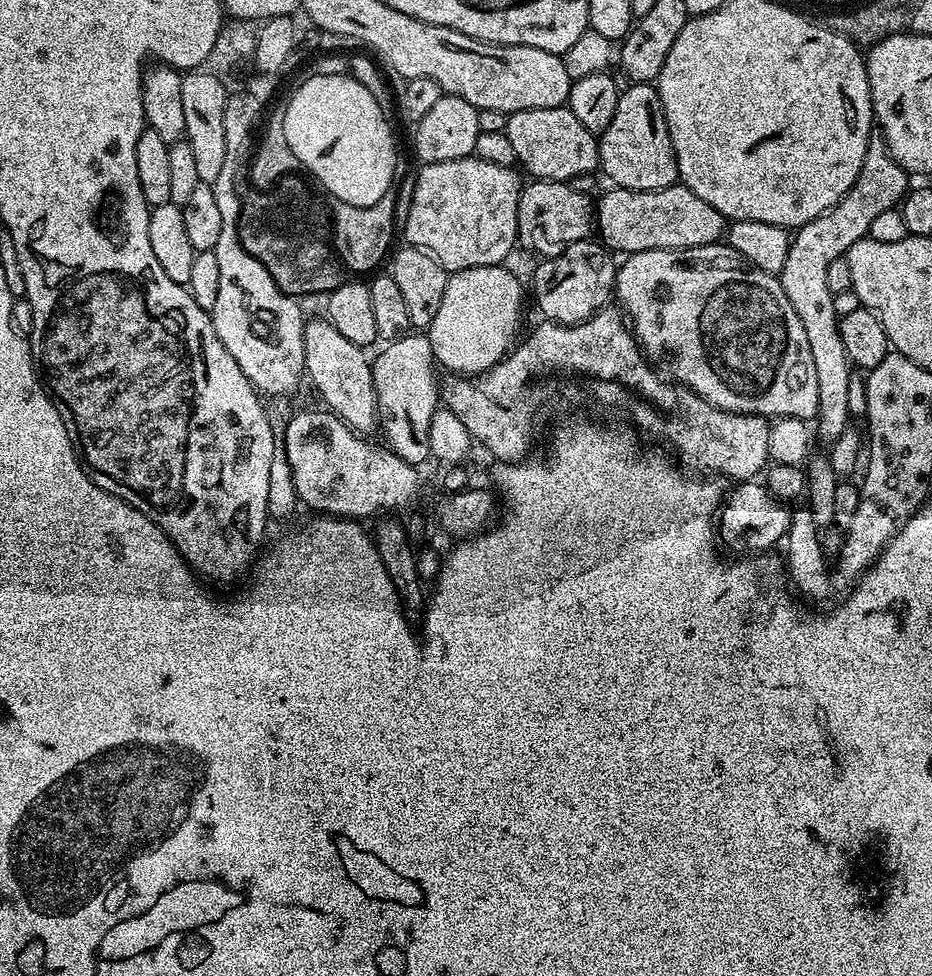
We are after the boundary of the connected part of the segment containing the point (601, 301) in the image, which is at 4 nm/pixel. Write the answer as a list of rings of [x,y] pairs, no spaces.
[[[589,238],[566,246],[562,254],[541,259],[536,273],[532,276],[532,296],[536,299],[541,314],[544,315],[541,317],[554,324],[581,324],[596,315],[596,312],[605,307],[614,296],[618,264],[617,261],[612,261],[612,256],[613,253],[605,248],[603,243]]]

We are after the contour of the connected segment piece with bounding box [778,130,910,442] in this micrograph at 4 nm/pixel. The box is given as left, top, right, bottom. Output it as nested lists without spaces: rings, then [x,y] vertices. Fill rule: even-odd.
[[[878,130],[873,131],[868,138],[866,158],[862,162],[862,170],[858,170],[858,178],[854,186],[829,212],[824,212],[818,218],[811,220],[809,224],[803,224],[802,227],[795,229],[788,245],[788,257],[782,270],[778,273],[782,290],[786,290],[786,298],[790,298],[790,306],[794,306],[794,314],[798,314],[798,322],[802,322],[802,330],[806,330],[806,342],[810,342],[810,354],[814,358],[814,370],[818,374],[818,410],[814,428],[820,431],[821,438],[826,442],[835,441],[850,427],[848,411],[852,408],[852,375],[854,375],[854,369],[848,363],[848,355],[842,346],[836,302],[826,286],[826,270],[830,267],[830,262],[834,262],[834,258],[847,256],[854,242],[868,236],[874,218],[879,218],[885,210],[896,208],[901,203],[910,189],[908,180],[910,180],[909,173],[905,172],[904,167],[890,154],[882,133]]]

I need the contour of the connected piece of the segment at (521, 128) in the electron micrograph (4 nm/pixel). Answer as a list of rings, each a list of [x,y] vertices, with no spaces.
[[[566,106],[511,113],[505,132],[513,145],[517,163],[533,179],[567,182],[571,177],[595,173],[599,169],[599,141],[595,133],[586,130]]]

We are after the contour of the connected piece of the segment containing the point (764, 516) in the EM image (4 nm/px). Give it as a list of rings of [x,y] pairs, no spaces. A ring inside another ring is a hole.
[[[743,481],[734,488],[727,493],[718,514],[718,536],[723,545],[725,542],[740,552],[738,554],[748,554],[744,552],[762,552],[787,537],[793,511],[783,501],[777,500],[765,483]]]

